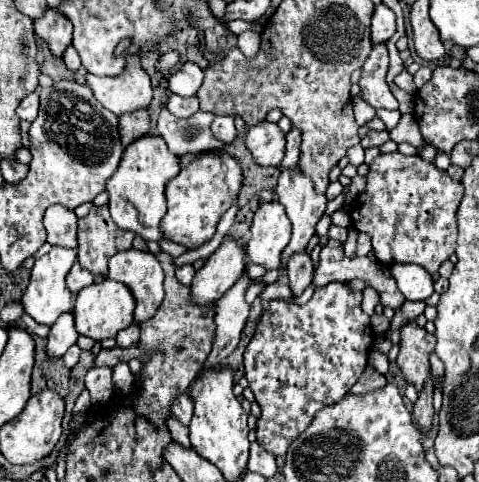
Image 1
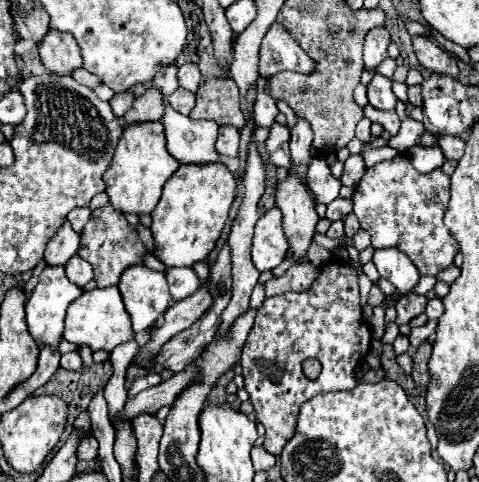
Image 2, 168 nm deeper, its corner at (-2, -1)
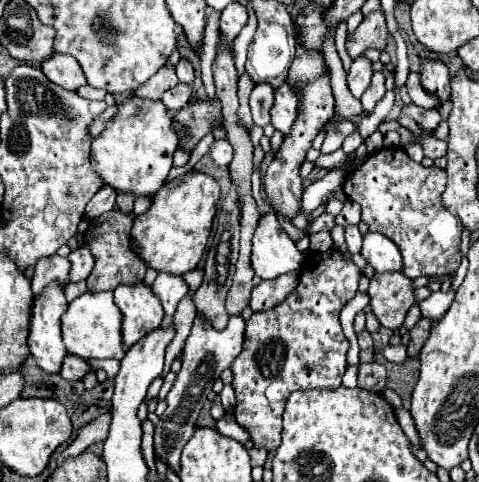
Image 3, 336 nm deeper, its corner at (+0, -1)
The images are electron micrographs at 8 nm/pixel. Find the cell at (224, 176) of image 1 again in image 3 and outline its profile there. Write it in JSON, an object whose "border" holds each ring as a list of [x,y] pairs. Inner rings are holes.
{"border":[[[190,171],[166,183],[158,191],[158,195],[154,195],[152,207],[146,213],[136,215],[134,219],[134,227],[130,233],[134,241],[134,251],[150,269],[156,271],[184,275],[196,269],[206,249],[218,199],[220,199],[218,183],[212,177],[198,171]]]}

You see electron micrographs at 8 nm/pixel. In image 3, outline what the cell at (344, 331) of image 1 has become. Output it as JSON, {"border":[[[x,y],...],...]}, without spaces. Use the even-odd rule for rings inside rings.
{"border":[[[336,249],[326,253],[310,253],[300,269],[300,281],[296,291],[292,291],[286,301],[276,305],[274,309],[254,313],[246,323],[244,349],[232,363],[234,381],[232,387],[236,391],[236,421],[238,425],[250,433],[250,439],[256,447],[264,447],[266,451],[274,451],[280,445],[282,433],[282,413],[286,399],[292,391],[298,389],[336,389],[342,383],[342,375],[346,371],[346,351],[348,339],[340,327],[340,311],[358,291],[360,269]]]}

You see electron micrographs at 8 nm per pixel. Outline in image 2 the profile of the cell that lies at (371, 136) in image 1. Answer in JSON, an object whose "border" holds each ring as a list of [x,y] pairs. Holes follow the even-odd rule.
{"border":[[[362,117],[360,119],[360,123],[358,123],[358,127],[356,127],[356,137],[362,141],[362,143],[368,143],[370,139],[372,139],[372,133],[370,133],[370,119],[366,119],[366,117]]]}

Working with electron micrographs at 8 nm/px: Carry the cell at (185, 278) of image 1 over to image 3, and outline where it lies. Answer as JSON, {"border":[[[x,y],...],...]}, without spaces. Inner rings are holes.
{"border":[[[158,273],[154,285],[152,285],[154,295],[160,299],[162,309],[168,317],[174,315],[178,301],[188,293],[188,285],[184,283],[182,277],[170,275],[170,273]]]}

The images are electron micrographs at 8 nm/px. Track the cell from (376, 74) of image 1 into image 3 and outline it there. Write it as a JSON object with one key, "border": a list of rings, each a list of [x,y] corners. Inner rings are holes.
{"border":[[[374,73],[374,75],[372,75],[370,87],[368,87],[368,89],[364,91],[364,95],[360,97],[364,111],[368,111],[368,113],[374,111],[376,103],[384,97],[384,93],[386,93],[386,87],[384,87],[384,75],[382,75],[382,73]]]}

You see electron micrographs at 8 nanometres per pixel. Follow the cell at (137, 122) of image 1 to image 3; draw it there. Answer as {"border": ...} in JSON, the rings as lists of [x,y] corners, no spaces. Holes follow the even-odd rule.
{"border":[[[164,65],[156,75],[152,75],[146,83],[142,83],[142,87],[138,87],[138,91],[134,91],[134,95],[144,97],[144,99],[162,99],[162,93],[174,85],[178,85],[174,67]]]}

